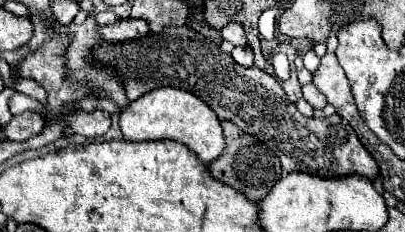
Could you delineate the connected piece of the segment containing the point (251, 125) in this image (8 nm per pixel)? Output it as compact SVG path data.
M165 27L161 33L147 33L145 37L133 39L133 41L123 41L123 43L109 43L103 41L99 45L95 45L91 49L89 59L95 65L101 67L111 67L115 69L129 103L139 99L141 95L159 89L159 87L177 87L177 89L185 89L197 97L201 97L215 113L221 121L231 121L237 127L241 127L243 131L247 131L249 135L257 137L261 143L265 143L281 161L281 167L285 171L303 171L303 173L311 173L317 177L341 177L341 175L363 175L367 179L375 179L379 175L379 167L375 163L375 159L367 153L367 149L361 145L361 141L357 139L355 131L351 129L351 125L339 117L337 113L331 117L303 117L295 103L291 103L287 99L287 93L283 91L283 87L277 83L275 77L267 75L265 71L257 69L257 67L241 67L239 63L233 61L231 55L223 53L219 45L215 45L213 41L207 41L205 37L199 37L197 31L193 31L191 27Z

